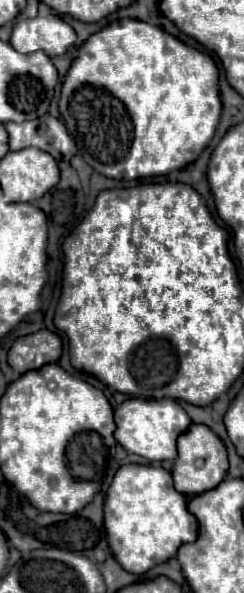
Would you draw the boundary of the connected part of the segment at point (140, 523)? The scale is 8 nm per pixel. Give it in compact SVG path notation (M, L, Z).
M127 464L117 470L105 496L105 532L107 532L109 548L117 558L117 562L127 572L145 574L153 566L173 558L181 544L197 540L197 520L189 514L185 496L173 488L173 478L167 470L163 470L161 466L153 468L141 464Z

